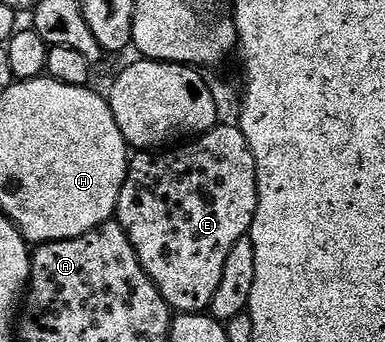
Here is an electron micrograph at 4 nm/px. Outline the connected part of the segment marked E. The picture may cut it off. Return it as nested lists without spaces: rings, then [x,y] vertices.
[[[226,122],[211,128],[202,133],[198,138],[190,142],[180,143],[178,146],[168,147],[166,150],[139,150],[130,157],[127,166],[127,177],[125,186],[121,190],[121,198],[117,209],[117,223],[123,227],[145,274],[157,286],[157,290],[165,298],[165,302],[176,313],[186,314],[189,312],[206,313],[213,302],[213,294],[217,294],[217,286],[221,283],[221,274],[225,270],[225,258],[229,258],[229,250],[237,246],[237,242],[242,236],[248,235],[251,231],[251,223],[259,209],[259,183],[257,182],[257,170],[255,169],[255,159],[251,153],[249,142],[245,134],[238,128],[231,128]]]

